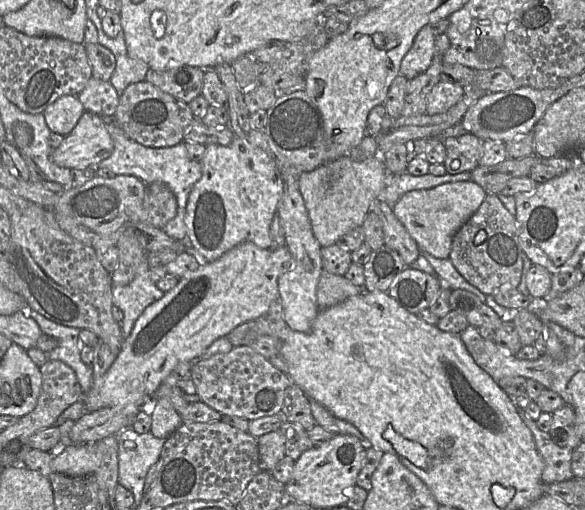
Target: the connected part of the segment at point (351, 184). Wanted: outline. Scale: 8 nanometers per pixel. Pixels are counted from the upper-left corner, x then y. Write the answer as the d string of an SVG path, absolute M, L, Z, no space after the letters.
M379 153L364 161L342 156L301 173L298 190L304 200L313 234L321 247L335 244L343 235L362 226L371 202L384 188L385 178L386 165Z

